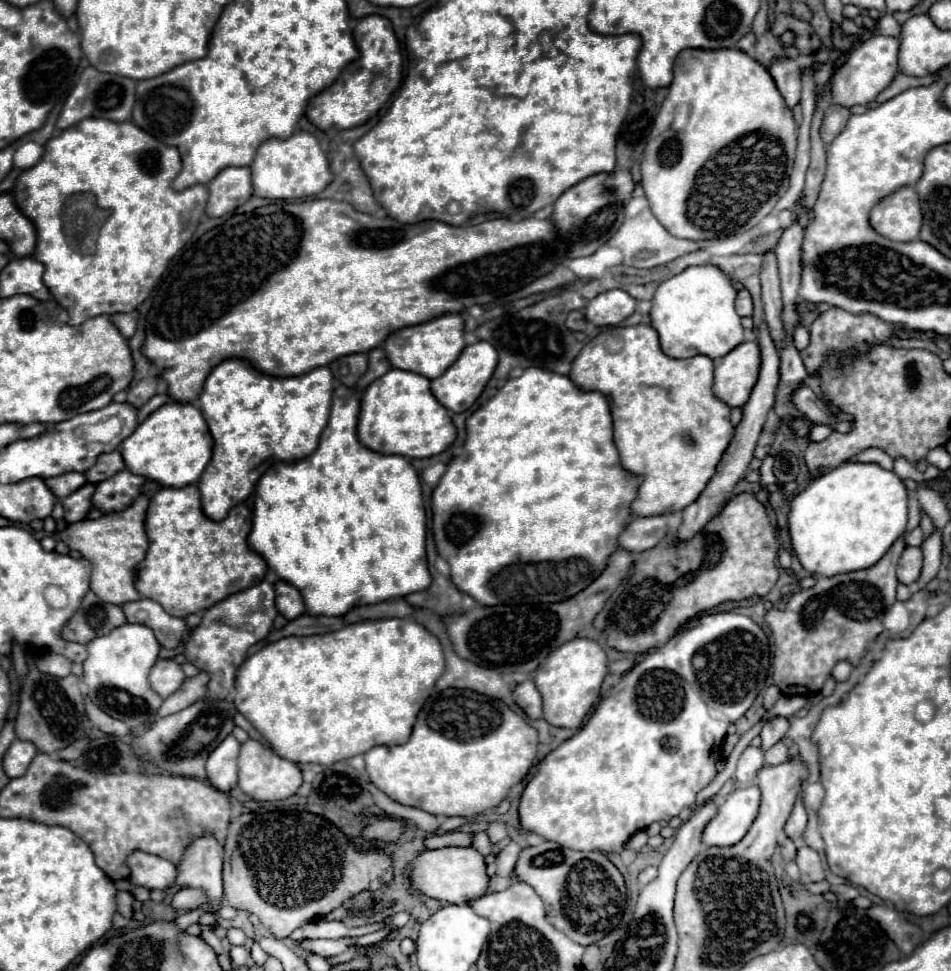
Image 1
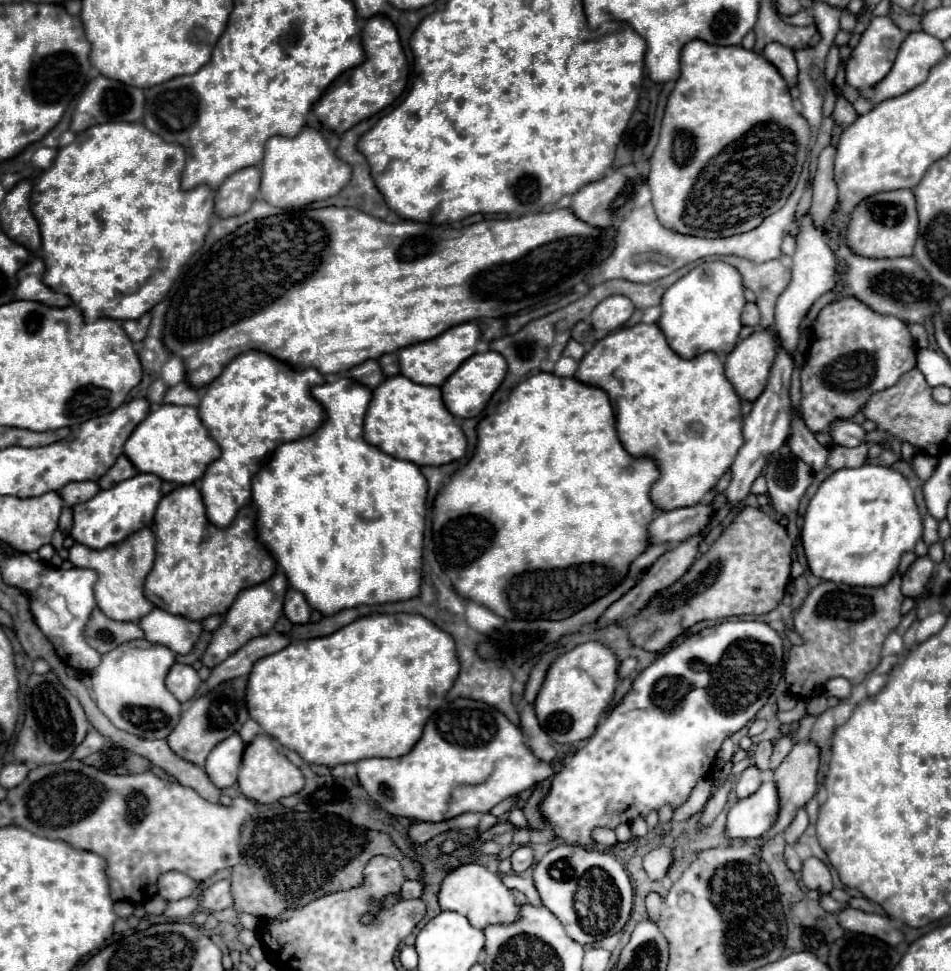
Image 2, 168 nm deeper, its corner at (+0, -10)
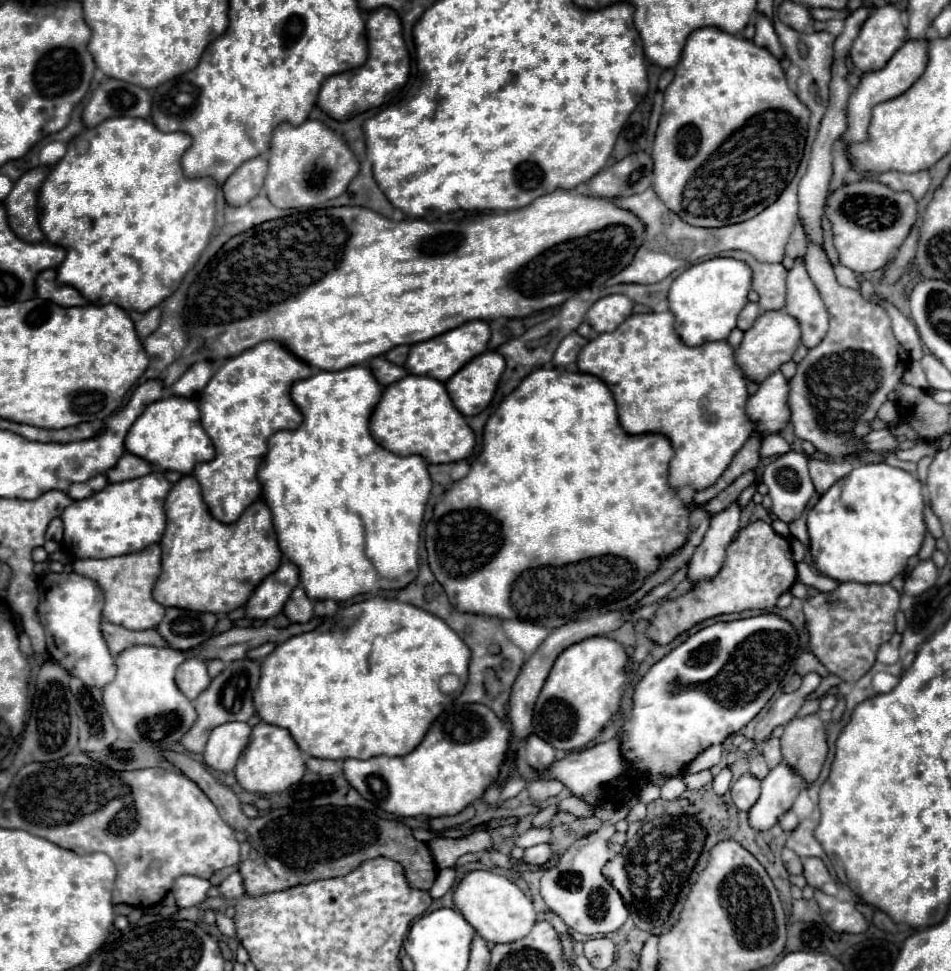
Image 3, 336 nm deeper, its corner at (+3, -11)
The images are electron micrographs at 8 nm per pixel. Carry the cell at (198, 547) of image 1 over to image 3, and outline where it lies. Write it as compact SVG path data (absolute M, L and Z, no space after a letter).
M184 475L166 499L166 515L168 525L160 541L162 575L154 585L154 599L164 607L228 615L242 607L262 579L282 563L272 513L262 499L252 503L236 523L226 525L208 511L196 477Z

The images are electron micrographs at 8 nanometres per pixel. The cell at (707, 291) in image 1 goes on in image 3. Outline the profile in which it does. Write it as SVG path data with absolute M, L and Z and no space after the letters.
M714 257L688 267L674 279L668 301L670 311L676 315L676 333L686 345L702 345L708 341L722 341L736 327L736 317L748 303L752 285L750 267L744 261L730 257Z

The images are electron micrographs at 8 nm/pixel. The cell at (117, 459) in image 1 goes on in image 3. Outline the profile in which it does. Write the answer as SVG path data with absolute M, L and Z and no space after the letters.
M124 453L118 463L114 465L114 469L110 469L108 481L110 483L118 483L118 481L128 481L128 479L136 479L136 477L144 477L152 471L152 465L148 461L144 461L142 457L136 457L132 453Z

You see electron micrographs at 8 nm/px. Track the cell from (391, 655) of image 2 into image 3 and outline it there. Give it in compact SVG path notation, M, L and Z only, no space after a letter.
M372 597L372 599L366 601L366 611L364 611L364 601L352 603L348 607L340 607L338 615L326 617L314 631L294 635L288 641L280 643L262 663L260 683L258 683L258 689L254 693L254 707L256 707L256 713L262 717L262 721L288 729L292 733L292 737L296 739L296 743L300 745L300 749L306 751L312 757L320 757L320 759L348 759L348 757L370 759L370 757L376 757L376 755L390 755L390 757L398 755L398 757L402 757L402 755L408 755L424 739L432 721L444 711L446 695L438 689L440 677L446 675L446 673L454 673L462 681L466 681L469 663L470 649L468 649L468 645L440 617L434 617L432 613L426 613L424 609L418 609L416 605L402 603L398 599Z

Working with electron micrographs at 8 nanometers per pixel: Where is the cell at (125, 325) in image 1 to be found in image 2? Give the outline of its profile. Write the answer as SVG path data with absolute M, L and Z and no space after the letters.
M145 314L145 316L137 318L137 320L125 320L123 322L123 330L125 330L125 334L133 342L141 342L145 338L145 332L149 328L149 322L151 322L151 316L149 314Z

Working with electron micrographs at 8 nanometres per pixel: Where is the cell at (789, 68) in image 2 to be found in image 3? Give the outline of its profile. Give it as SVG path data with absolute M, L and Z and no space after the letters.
M762 13L756 15L756 35L754 35L754 43L766 47L778 59L784 55L784 51L780 47L780 41L778 41L778 35L774 33L772 21L766 15L762 15Z

